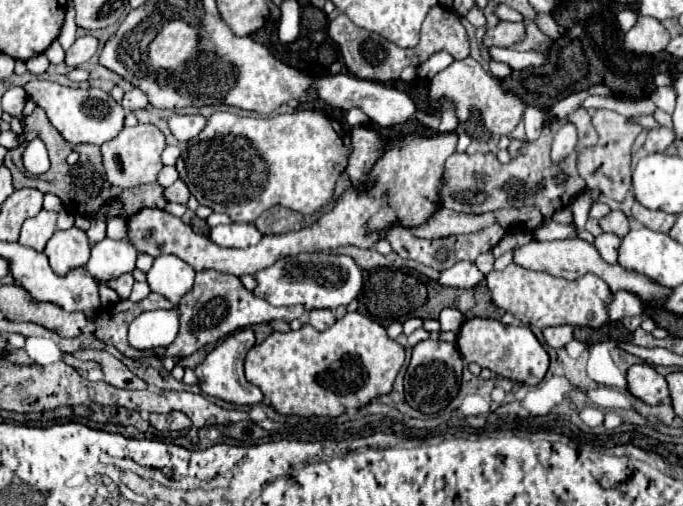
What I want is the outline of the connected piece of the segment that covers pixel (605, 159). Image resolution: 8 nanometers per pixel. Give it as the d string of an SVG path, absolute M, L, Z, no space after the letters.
M597 110L591 116L591 124L599 134L599 140L595 146L583 148L577 154L577 172L579 176L585 180L585 188L587 190L595 190L603 196L609 196L617 202L623 202L627 192L631 190L631 148L635 138L641 134L641 126L629 124L625 116L611 112L611 110Z

